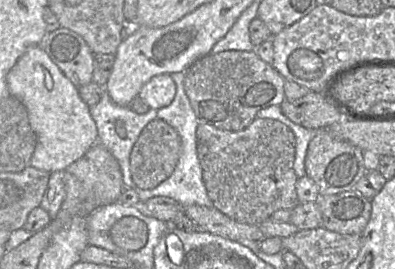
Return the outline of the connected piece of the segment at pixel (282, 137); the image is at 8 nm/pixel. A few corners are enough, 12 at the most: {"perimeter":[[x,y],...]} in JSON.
{"perimeter":[[200,123],[208,197],[259,225],[298,205],[295,135]]}

